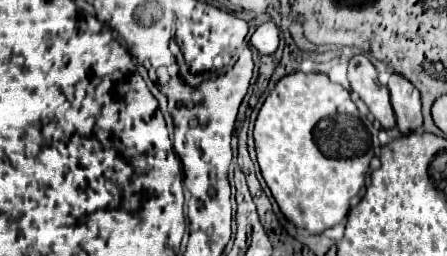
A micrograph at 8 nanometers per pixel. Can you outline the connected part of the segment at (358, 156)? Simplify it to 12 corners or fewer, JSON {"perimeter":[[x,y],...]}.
{"perimeter":[[284,76],[258,112],[262,178],[310,234],[374,158],[344,86]]}

